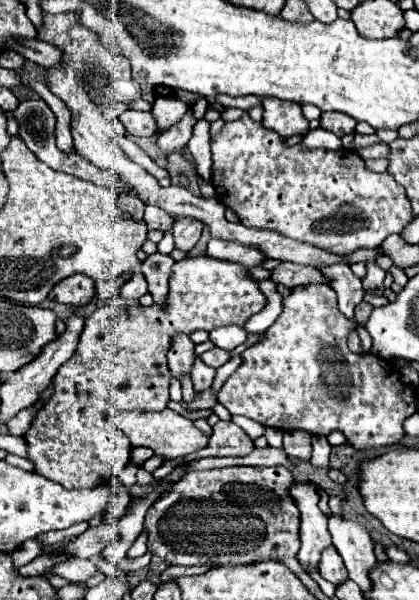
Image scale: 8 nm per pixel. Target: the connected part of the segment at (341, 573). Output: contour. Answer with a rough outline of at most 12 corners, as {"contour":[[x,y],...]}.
{"contour":[[334,546],[322,550],[318,572],[332,584],[348,578]]}

